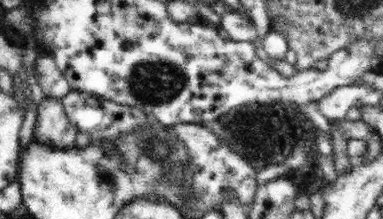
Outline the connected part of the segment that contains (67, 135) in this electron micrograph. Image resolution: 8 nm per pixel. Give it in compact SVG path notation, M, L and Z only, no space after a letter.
M45 96L37 106L35 142L46 143L60 149L75 146L77 127L68 122L61 99Z

